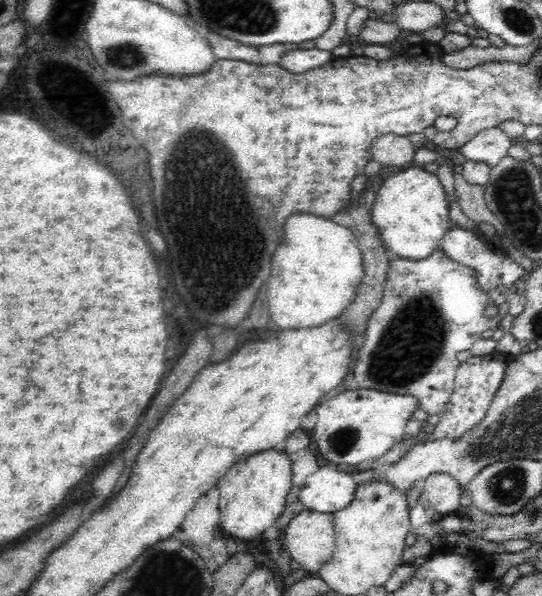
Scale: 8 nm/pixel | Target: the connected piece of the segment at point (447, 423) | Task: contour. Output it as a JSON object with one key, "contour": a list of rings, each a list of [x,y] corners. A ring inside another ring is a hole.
{"contour":[[[494,350],[482,356],[473,355],[465,362],[460,363],[455,373],[453,394],[447,403],[446,409],[439,415],[437,424],[432,428],[428,428],[428,435],[418,434],[414,436],[405,433],[402,436],[402,442],[406,442],[412,447],[415,444],[443,440],[443,438],[459,440],[467,430],[479,426],[487,416],[495,394],[501,388],[501,382],[503,382],[505,374],[507,374],[507,364],[511,359],[512,357],[507,354]]]}

